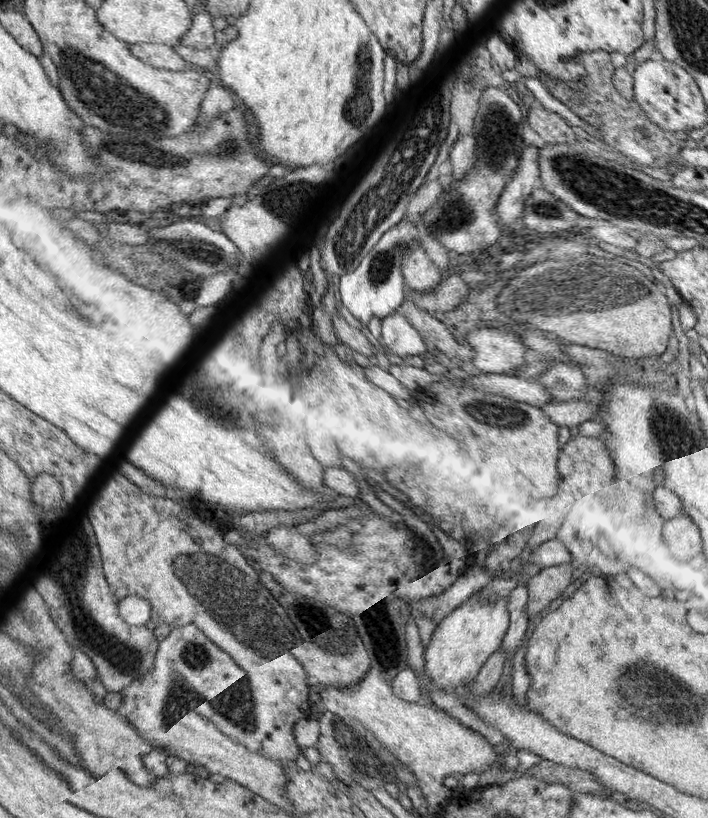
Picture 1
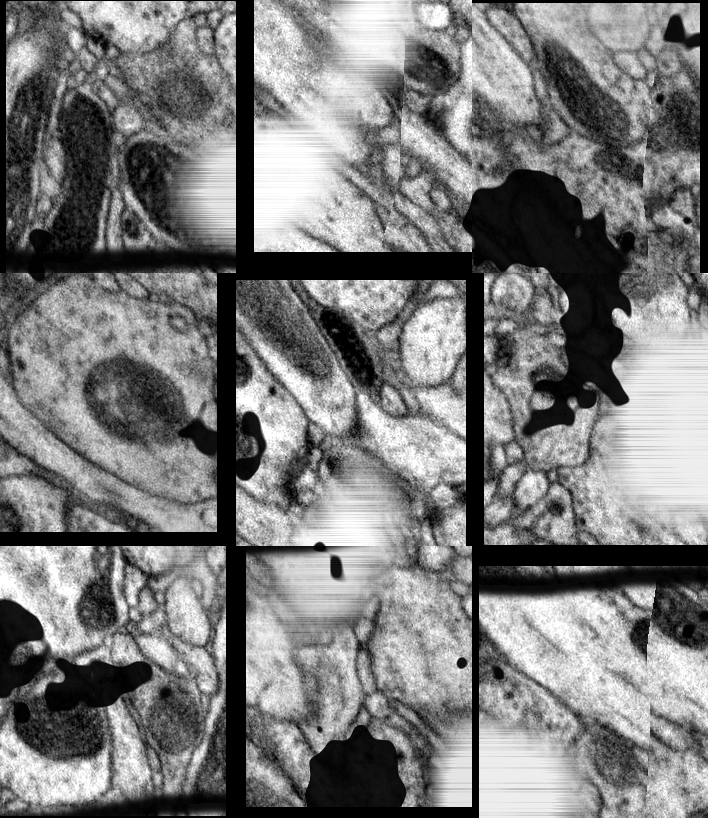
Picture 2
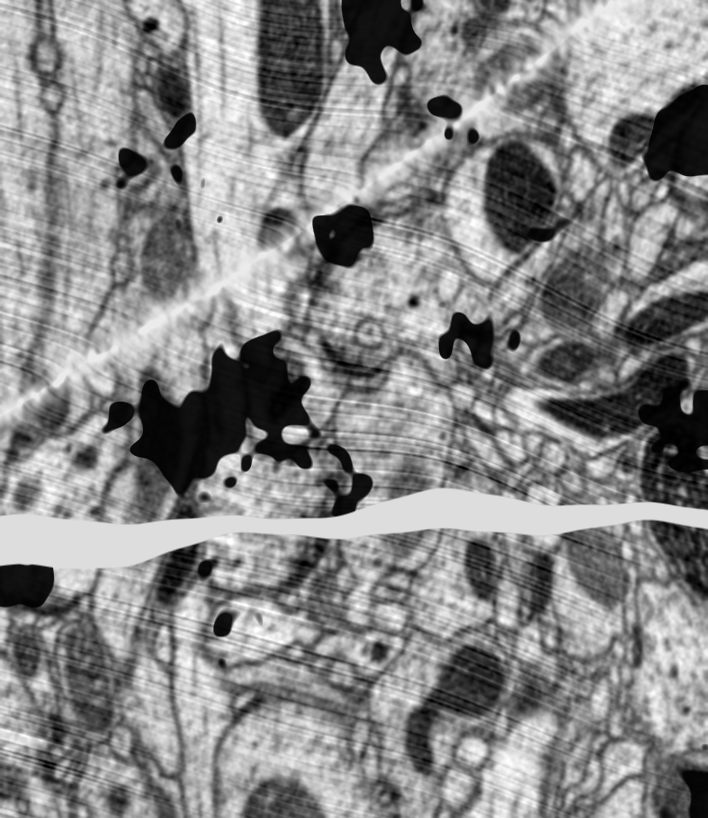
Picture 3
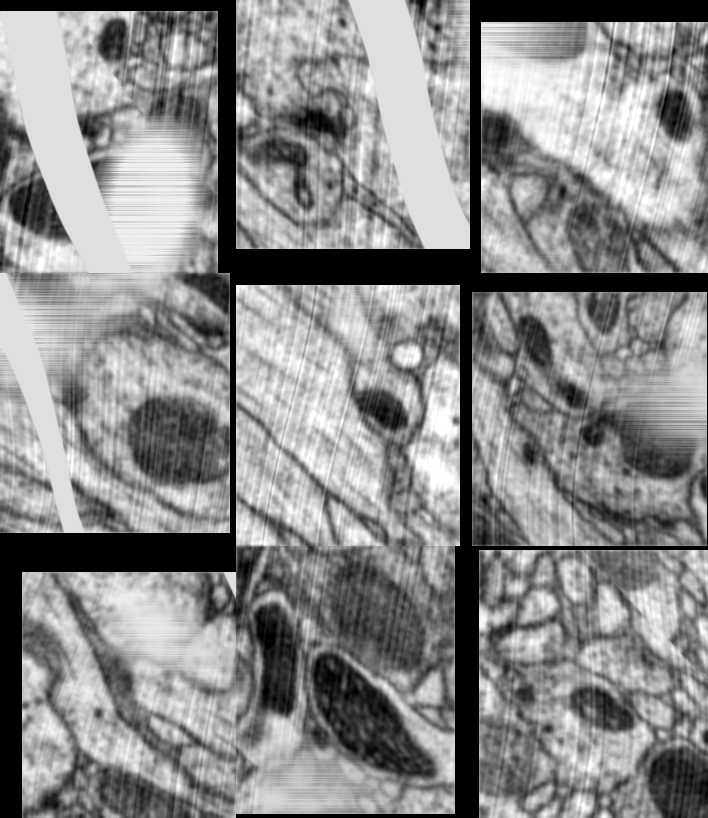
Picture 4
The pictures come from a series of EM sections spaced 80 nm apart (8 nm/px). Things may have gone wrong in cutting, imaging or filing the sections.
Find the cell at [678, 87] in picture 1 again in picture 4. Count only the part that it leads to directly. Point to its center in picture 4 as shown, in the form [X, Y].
[441, 558]

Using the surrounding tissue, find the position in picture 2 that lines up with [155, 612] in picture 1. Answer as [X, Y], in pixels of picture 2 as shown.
[451, 20]

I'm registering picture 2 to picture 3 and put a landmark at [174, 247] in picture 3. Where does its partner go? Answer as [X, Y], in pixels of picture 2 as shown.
[607, 742]

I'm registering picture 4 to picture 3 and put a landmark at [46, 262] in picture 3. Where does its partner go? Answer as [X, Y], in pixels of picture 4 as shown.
[290, 322]

